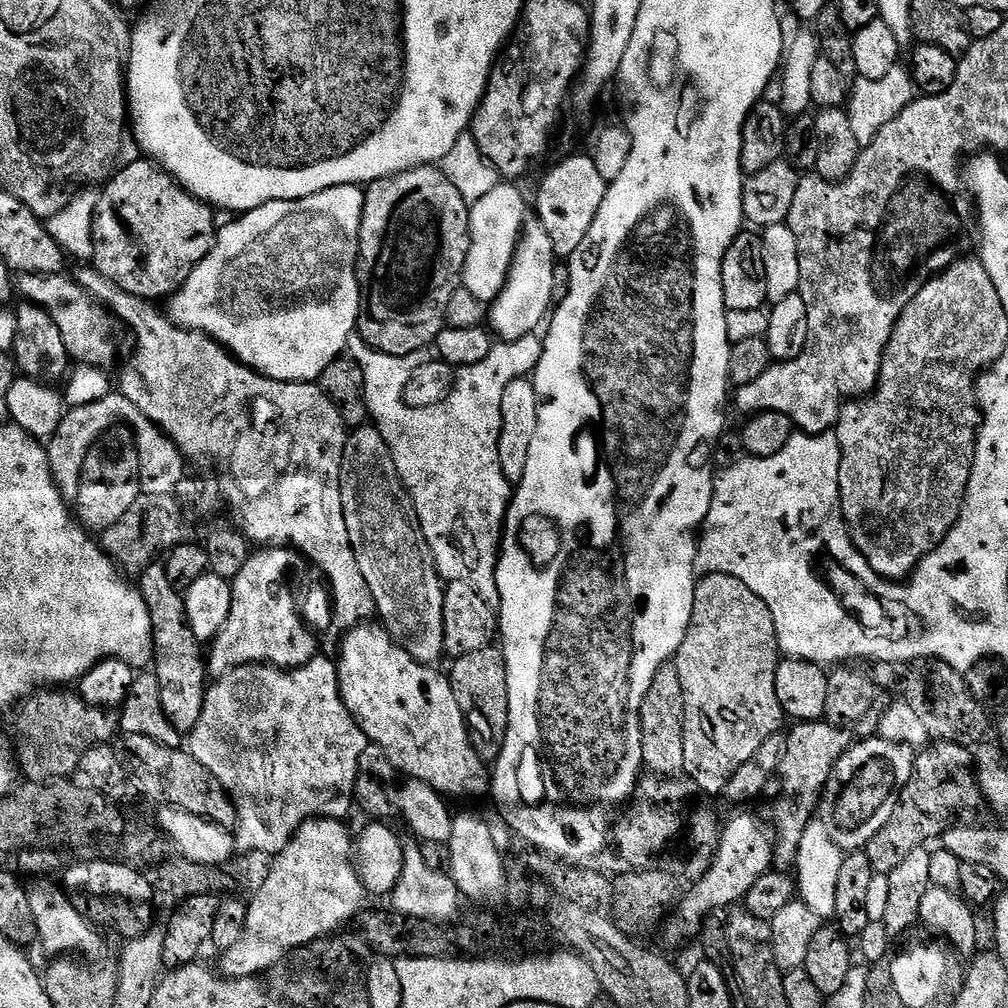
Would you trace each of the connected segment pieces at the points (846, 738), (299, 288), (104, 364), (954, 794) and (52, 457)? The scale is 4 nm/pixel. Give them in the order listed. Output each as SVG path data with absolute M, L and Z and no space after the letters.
M878 698L869 712L850 728L836 728L827 722L800 722L793 727L796 728L793 732L787 733L788 745L778 773L780 797L772 808L770 819L774 829L774 864L777 869L788 870L795 865L806 826L817 815L820 797L824 795L824 788L838 758L846 754L846 750L856 741L873 739L879 733L885 707L885 701Z
M343 184L342 186L334 186L330 190L322 190L318 194L310 194L306 198L298 198L297 200L271 200L268 204L258 206L254 210L237 215L233 224L228 224L219 229L216 233L216 241L210 250L210 254L206 254L206 258L202 258L202 262L194 270L194 274L190 274L190 278L186 278L186 282L176 291L173 296L167 301L167 315L172 317L174 323L179 324L182 328L189 328L192 332L204 332L212 339L217 340L224 345L237 360L242 361L248 368L252 368L255 372L260 372L264 376L270 377L272 380L294 380L297 382L316 382L319 381L320 375L326 370L326 366L330 366L330 362L334 362L347 349L347 340L352 333L355 333L358 328L360 319L360 279L356 273L360 266L360 227L362 226L362 212L364 210L364 194L365 189L355 184Z
M61 274L21 275L18 280L18 292L30 304L37 304L54 322L62 333L62 342L66 342L69 357L77 365L93 368L111 369L116 360L116 328L117 321L111 311L101 301L95 300L75 279Z
M945 740L929 743L919 749L913 759L910 782L906 782L890 822L886 822L886 826L882 826L882 830L878 830L862 850L870 858L873 873L888 877L898 870L902 858L906 858L910 850L931 845L935 836L936 839L943 837L953 826L971 825L972 816L985 811L985 808L984 796L976 781L973 749Z
M109 392L106 398L98 402L87 403L86 406L71 407L60 421L58 430L49 437L46 447L48 461L51 466L51 474L55 480L56 488L63 494L65 500L74 502L77 498L77 488L80 485L82 465L86 460L86 454L105 435L105 433L124 423L132 429L132 435L136 437L136 449L140 455L140 490L145 496L150 494L175 493L178 482L182 482L186 475L186 458L180 453L180 447L174 441L165 436L164 431L138 406L130 401L121 392Z

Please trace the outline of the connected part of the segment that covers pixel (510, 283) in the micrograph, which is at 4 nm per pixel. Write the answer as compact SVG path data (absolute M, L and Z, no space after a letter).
M529 219L512 259L504 289L490 305L490 328L501 341L516 340L535 333L538 329L536 327L549 319L550 309L554 304L552 291L556 288L556 263L558 257L550 242L550 234L546 232L540 219Z

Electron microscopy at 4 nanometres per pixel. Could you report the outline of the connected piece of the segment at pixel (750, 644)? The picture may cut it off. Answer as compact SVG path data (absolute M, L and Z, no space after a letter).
M730 574L701 575L696 581L694 590L694 614L690 614L690 626L686 630L686 638L682 642L682 646L678 646L674 663L678 670L678 678L682 678L682 694L684 695L684 772L687 779L698 782L698 786L709 796L719 797L719 792L721 795L727 789L738 766L750 762L750 758L754 758L754 754L758 754L758 750L764 745L766 738L781 731L780 723L785 723L786 717L778 702L778 693L774 690L774 674L778 674L781 659L782 653L774 626L774 614L770 614L770 606L766 606L766 602L762 602L762 598L758 598L758 594L754 594L754 590L750 590L750 586L746 586L746 582L742 582Z

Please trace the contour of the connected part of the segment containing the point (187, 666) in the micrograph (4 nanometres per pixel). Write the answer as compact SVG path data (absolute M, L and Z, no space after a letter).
M154 563L145 572L139 573L138 587L150 610L154 671L158 678L158 686L162 686L162 710L166 710L166 718L170 718L170 726L174 726L174 730L178 730L182 734L190 734L202 718L202 706L210 687L205 645L194 634L194 630L190 626L190 618L186 614L186 602L181 589L171 584L163 563Z

